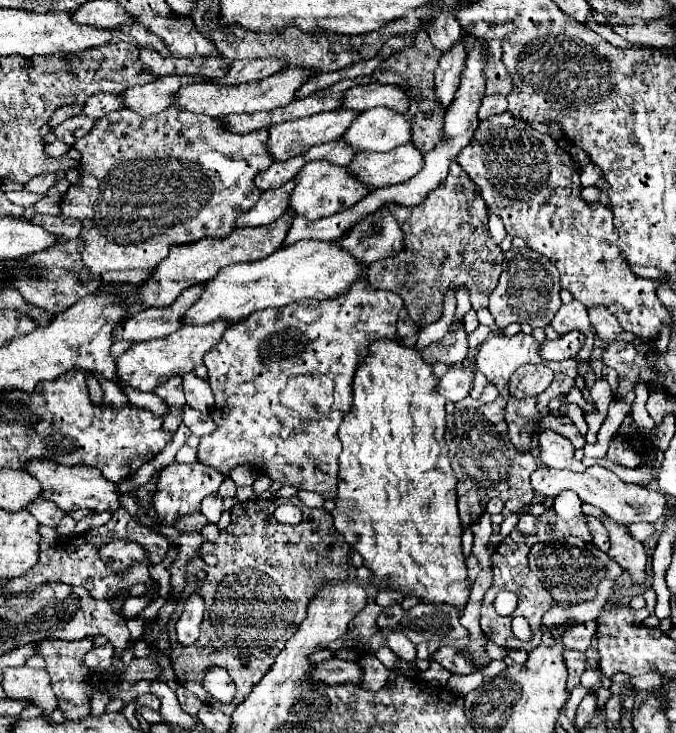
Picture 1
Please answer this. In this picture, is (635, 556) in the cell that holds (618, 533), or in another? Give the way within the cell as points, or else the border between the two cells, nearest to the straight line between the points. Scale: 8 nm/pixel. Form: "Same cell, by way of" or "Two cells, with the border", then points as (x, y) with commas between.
Same cell, by way of (627, 546)

